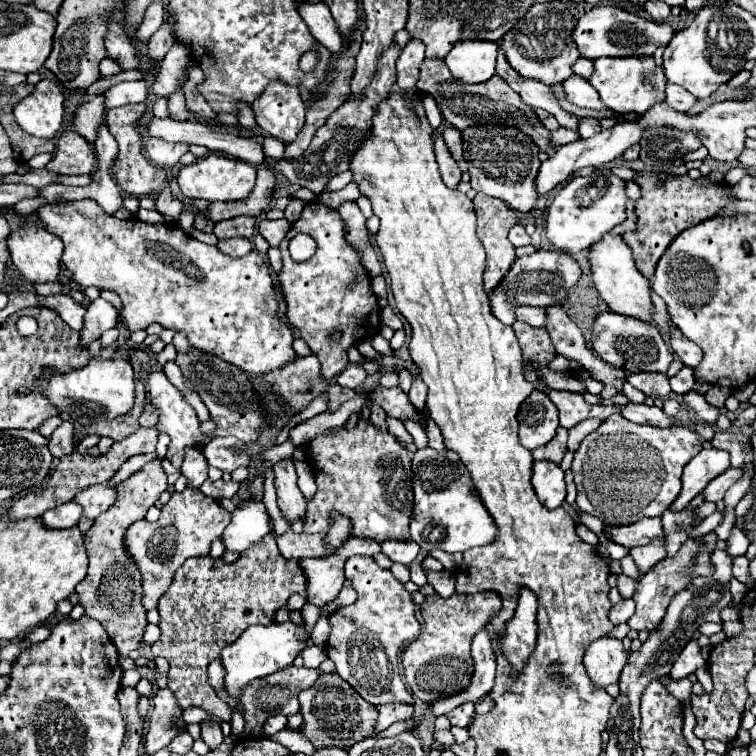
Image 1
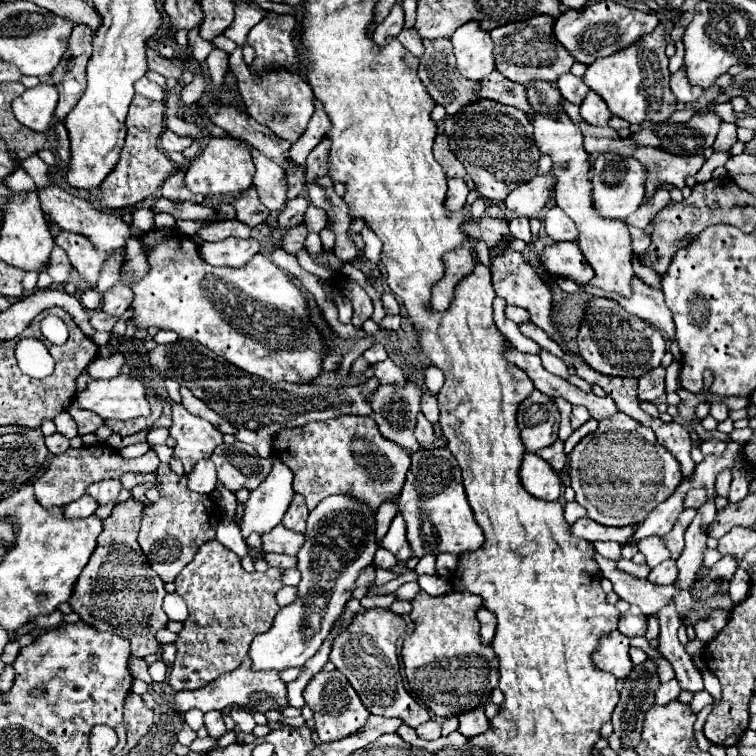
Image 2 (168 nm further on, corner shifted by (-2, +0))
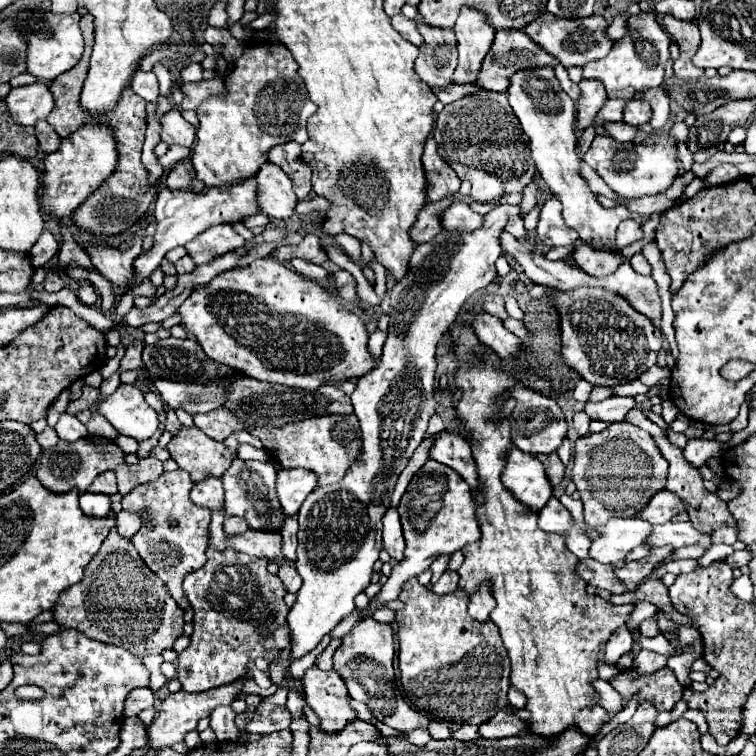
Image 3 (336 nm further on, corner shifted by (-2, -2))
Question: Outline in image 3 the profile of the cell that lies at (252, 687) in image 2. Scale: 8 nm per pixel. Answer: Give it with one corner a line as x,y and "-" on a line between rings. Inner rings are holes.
246,669
246,675
240,681
234,681
232,685
220,685
220,689
210,689
208,693
196,693
196,695
184,693
184,691
170,693
162,701
162,709
160,709
158,717
148,725
148,745
152,749
164,749
164,747
170,747
170,745
182,741
188,731
196,729
198,719
208,717
216,705
230,705
232,701
240,699
242,697
242,689
244,689
244,685
248,681
252,681
252,671
250,669

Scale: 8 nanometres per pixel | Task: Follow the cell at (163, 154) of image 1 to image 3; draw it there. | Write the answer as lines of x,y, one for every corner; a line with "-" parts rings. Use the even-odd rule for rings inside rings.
172,109
164,115
162,121
162,141
166,145
182,145
192,147
196,141
196,129
182,117
180,111

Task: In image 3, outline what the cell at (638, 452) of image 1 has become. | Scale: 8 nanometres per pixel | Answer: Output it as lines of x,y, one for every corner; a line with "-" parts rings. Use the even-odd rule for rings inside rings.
626,421
610,423
600,433
588,433
576,441
572,481
584,503
586,523
592,527
606,525
612,517
636,517
648,501
664,489
668,461
664,461
650,433

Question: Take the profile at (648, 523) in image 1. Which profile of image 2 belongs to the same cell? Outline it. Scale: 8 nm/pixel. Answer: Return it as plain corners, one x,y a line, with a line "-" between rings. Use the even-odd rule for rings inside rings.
582,517
574,525
570,525
570,533
588,543
596,543
596,541
624,543
624,539
628,539
628,535
632,535
634,529
636,529
636,525
634,527
604,527
600,523
594,523
588,517

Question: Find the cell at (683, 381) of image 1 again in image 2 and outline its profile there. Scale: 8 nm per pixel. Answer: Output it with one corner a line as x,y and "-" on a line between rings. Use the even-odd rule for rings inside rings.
672,361
666,369
666,391
678,391
680,389
680,363

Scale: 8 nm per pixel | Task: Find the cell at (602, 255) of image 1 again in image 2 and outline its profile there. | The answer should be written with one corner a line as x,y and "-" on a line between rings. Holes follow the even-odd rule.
534,79
526,85
526,99
532,107
532,125
534,125
534,141
542,155
552,157
552,177
554,177
554,199
556,205
576,223
578,227
578,245
586,257
586,261
596,271
594,279
588,285
616,291
620,295
630,295
630,279
634,275
632,271
632,243
630,233
624,221
618,219
606,219
600,217
594,211
592,203
592,181
588,179
590,171
590,155
584,151
582,145
582,133
580,127
564,113
562,109
562,95
554,83

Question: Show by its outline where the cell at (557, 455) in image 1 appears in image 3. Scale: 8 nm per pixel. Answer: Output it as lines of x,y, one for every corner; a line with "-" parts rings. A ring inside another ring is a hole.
548,453
548,455
540,455
538,457
546,469
546,475
550,479
552,485
558,485
564,479
564,463
560,461
560,457
556,453

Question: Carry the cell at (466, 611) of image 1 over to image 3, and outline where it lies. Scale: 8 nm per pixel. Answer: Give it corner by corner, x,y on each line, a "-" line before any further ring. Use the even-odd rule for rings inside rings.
416,577
406,581
402,587
400,601
404,601
404,609
396,613
400,641
398,665
400,681
412,705
438,715
438,719
470,725
480,725
490,719
492,713
500,711
504,703
508,703
506,693
510,683
510,661
496,625
492,621
478,623
468,615
468,595
462,589
456,589
448,595
436,595
434,591
420,585

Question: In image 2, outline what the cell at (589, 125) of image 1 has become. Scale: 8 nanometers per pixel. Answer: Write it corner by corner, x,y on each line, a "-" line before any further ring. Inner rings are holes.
596,91
586,93
586,97
580,105
580,111
582,111
582,117
586,123
598,125
598,127
608,125
608,119
612,117
612,113
608,111
608,105
604,103
604,99

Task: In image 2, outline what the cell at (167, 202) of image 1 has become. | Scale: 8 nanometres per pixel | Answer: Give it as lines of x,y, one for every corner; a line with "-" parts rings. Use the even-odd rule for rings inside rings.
176,171
164,181
162,195
170,201
190,201
190,203
202,203
206,199
204,195
196,195
188,191
188,187
184,185
184,171

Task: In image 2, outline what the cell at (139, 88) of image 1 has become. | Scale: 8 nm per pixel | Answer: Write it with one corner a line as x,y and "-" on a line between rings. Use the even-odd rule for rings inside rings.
146,77
138,79
134,87
136,87
136,93
140,93
140,95
144,95
148,99
154,99
154,101
164,101
166,99
166,91
158,83
154,83
154,81
146,79

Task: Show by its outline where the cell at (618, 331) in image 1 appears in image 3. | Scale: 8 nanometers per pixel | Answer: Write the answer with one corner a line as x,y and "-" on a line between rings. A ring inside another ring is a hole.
576,289
576,291
554,291
550,293
556,297
556,307
560,311
560,327
562,327
562,357
564,361
576,369
590,385
620,385
632,379
638,379
648,367
656,363
656,353
662,347
662,333
652,325
648,317
642,317
634,311
622,297
606,293
602,289

